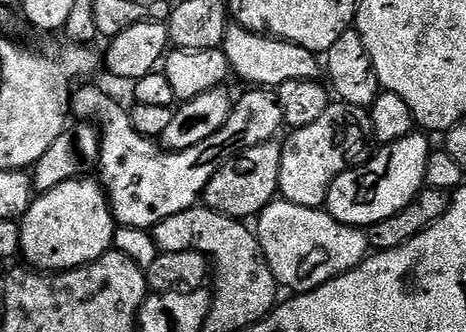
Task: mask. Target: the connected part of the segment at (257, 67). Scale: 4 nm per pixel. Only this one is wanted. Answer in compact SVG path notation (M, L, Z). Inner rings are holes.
M236 24L230 25L225 33L223 49L230 71L253 88L276 88L287 84L287 80L317 80L323 74L318 55L307 48L299 48L299 44L284 42L282 38L271 38L268 34L254 34Z

